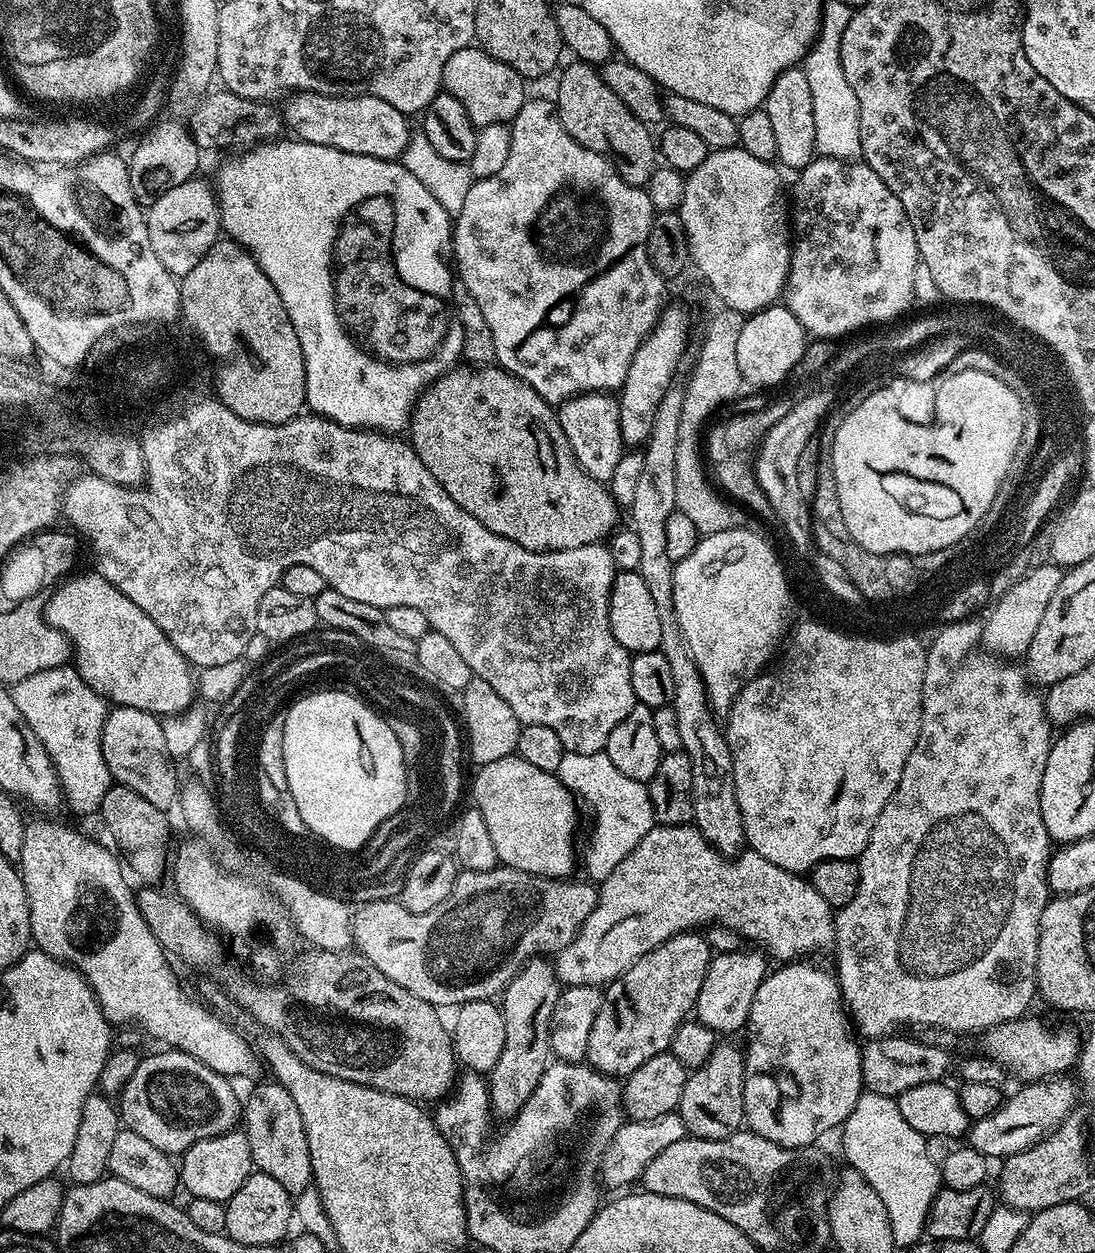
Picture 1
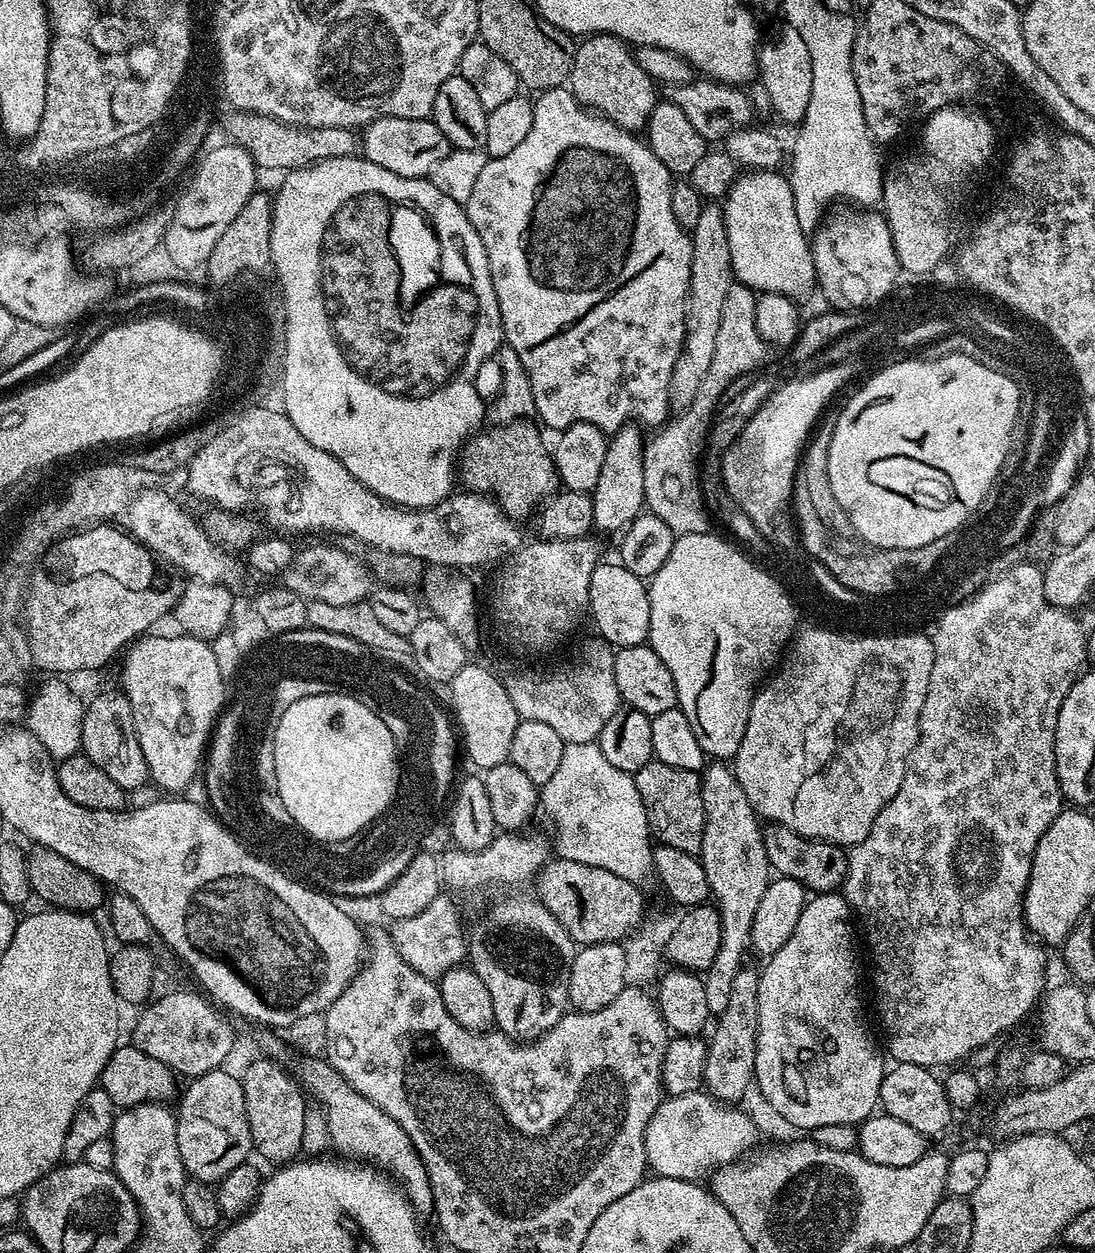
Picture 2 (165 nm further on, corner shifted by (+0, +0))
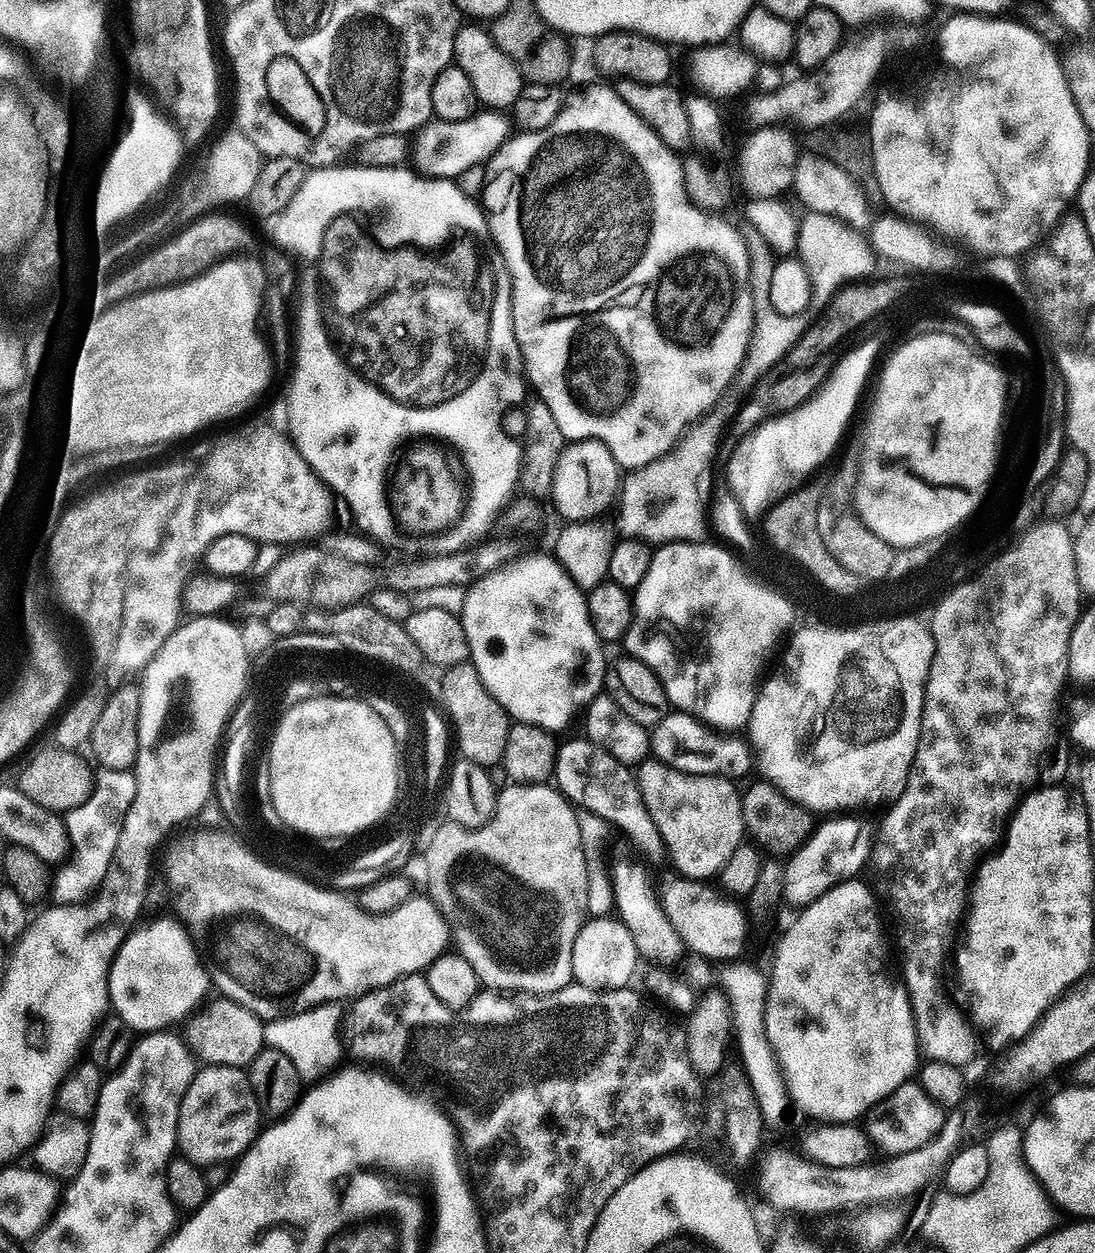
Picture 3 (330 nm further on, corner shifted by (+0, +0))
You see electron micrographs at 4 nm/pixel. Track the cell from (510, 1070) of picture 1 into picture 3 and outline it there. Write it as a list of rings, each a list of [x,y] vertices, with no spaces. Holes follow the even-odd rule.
[[[508,782],[499,789],[496,797],[496,812],[480,828],[463,828],[461,824],[444,822],[444,825],[432,832],[424,852],[424,868],[428,871],[427,895],[435,902],[437,910],[444,916],[448,924],[451,943],[460,956],[466,957],[470,966],[474,966],[474,974],[478,974],[481,985],[485,989],[495,990],[501,994],[527,994],[545,996],[557,992],[573,983],[571,956],[574,954],[574,942],[579,930],[589,915],[587,910],[588,874],[587,854],[584,852],[582,834],[580,833],[580,816],[572,801],[551,783],[517,783]]]

